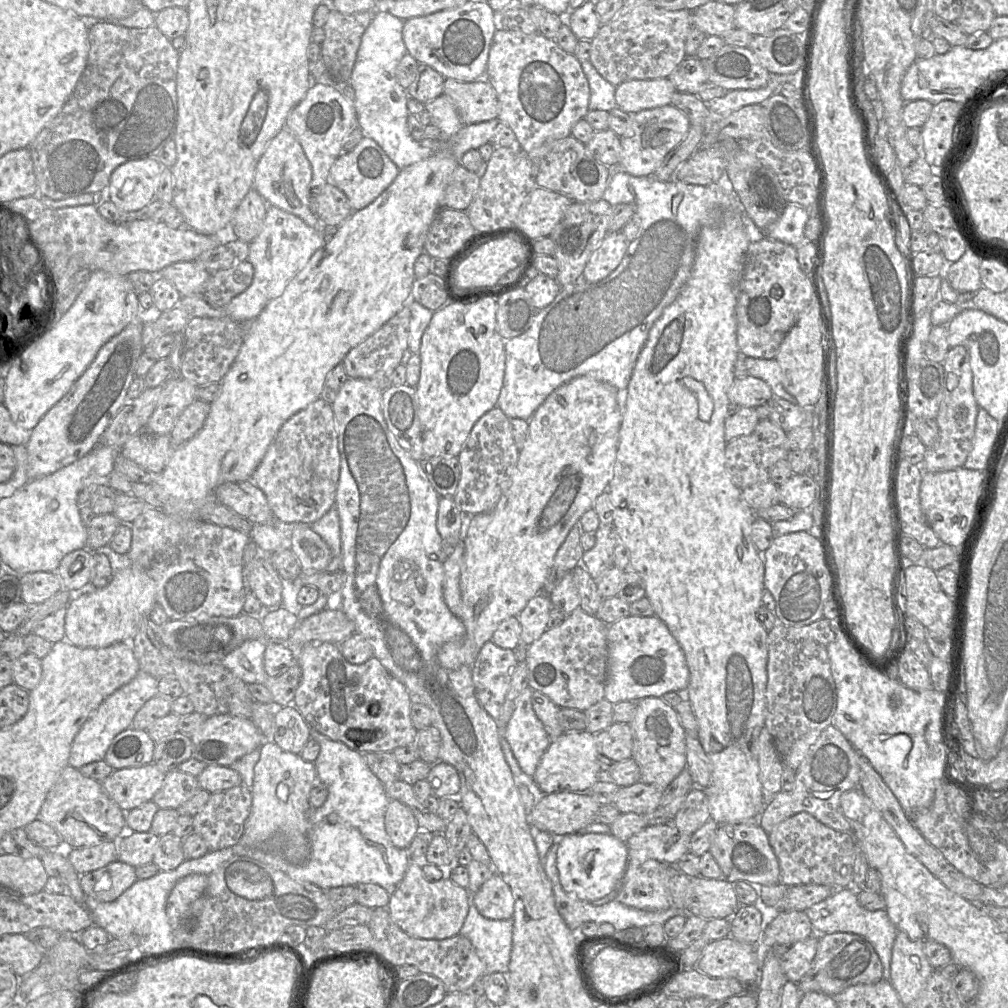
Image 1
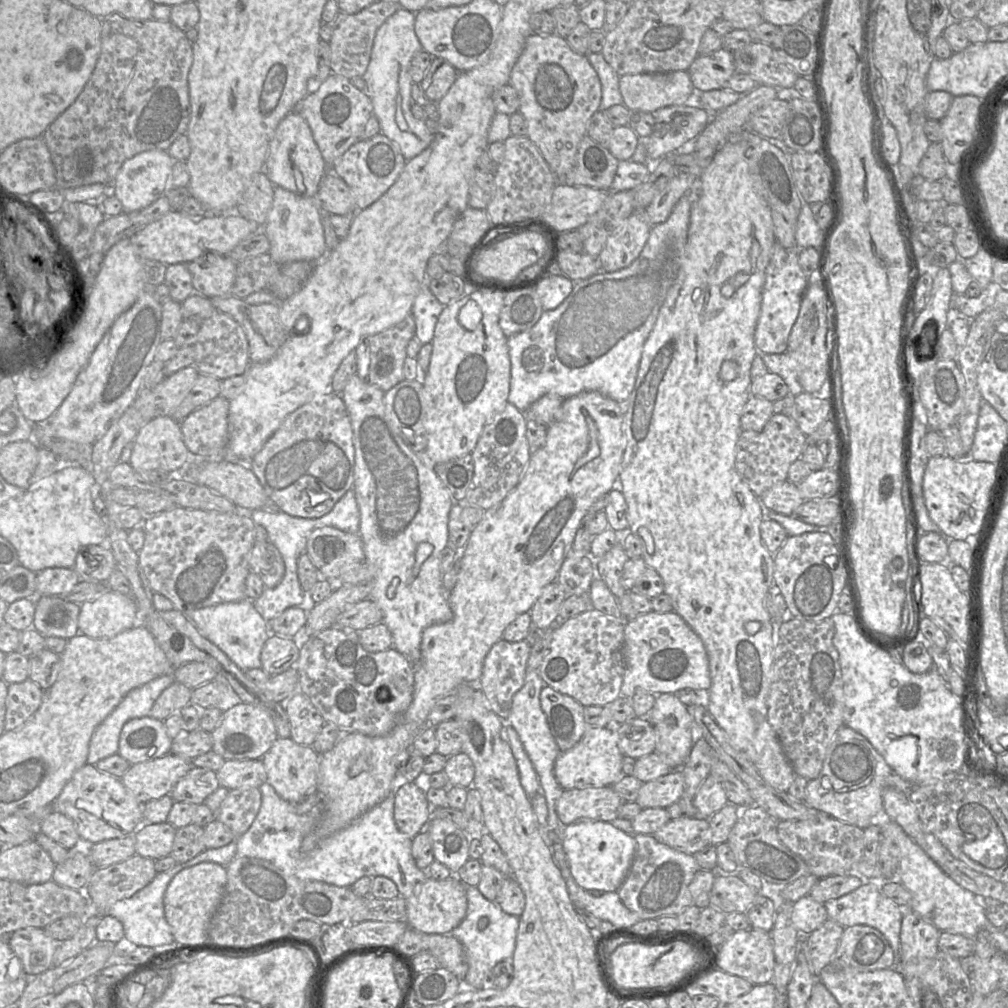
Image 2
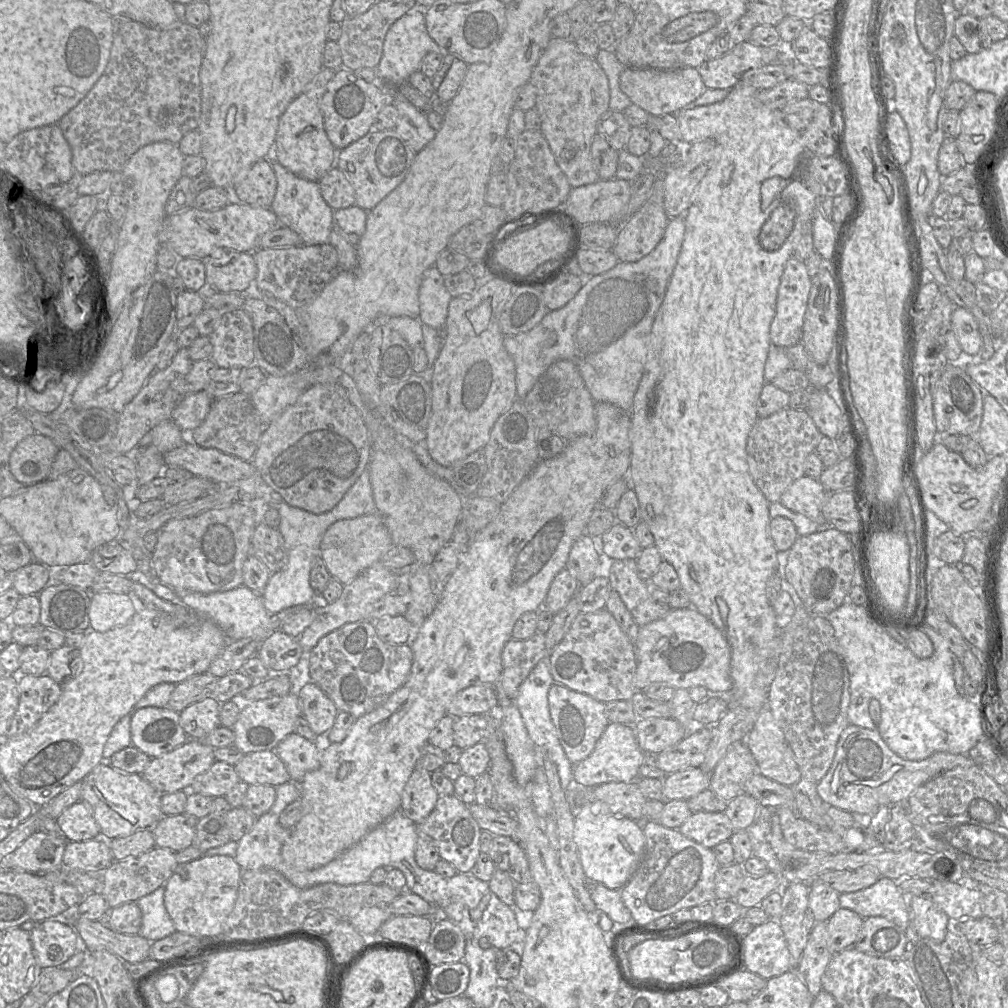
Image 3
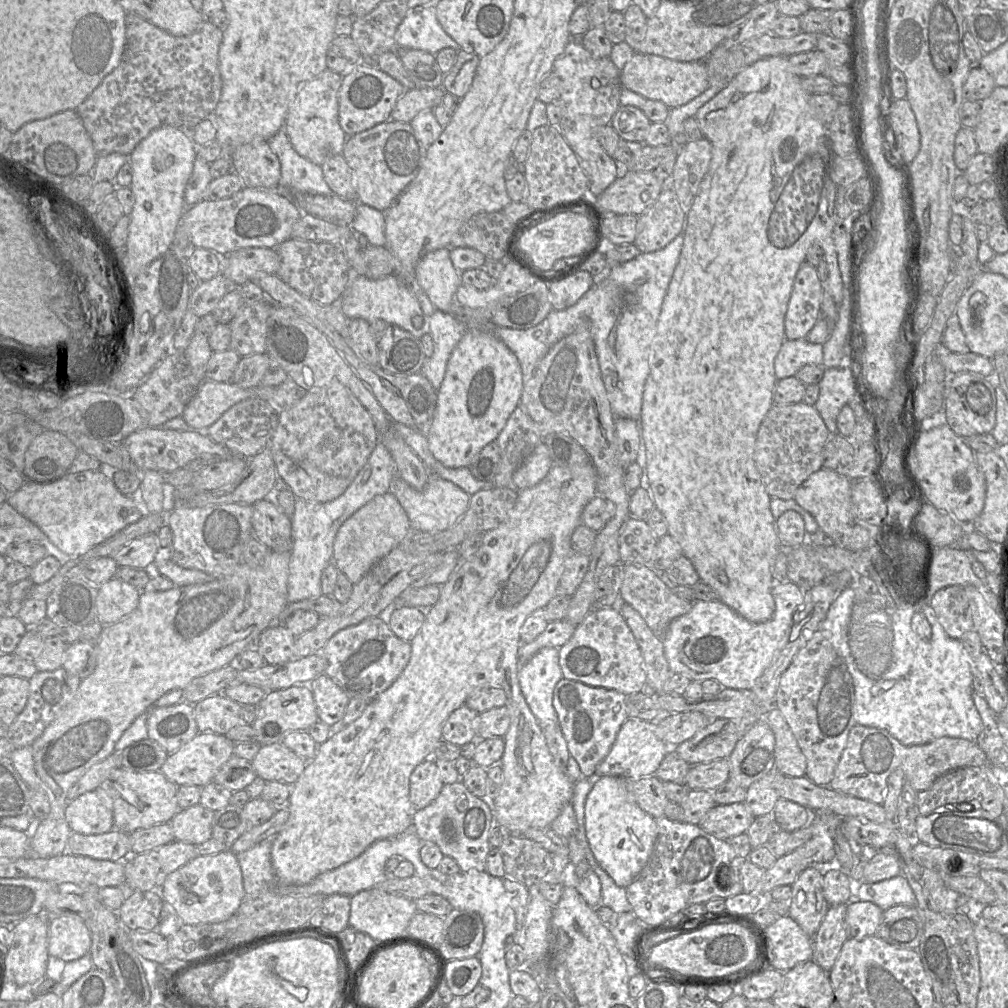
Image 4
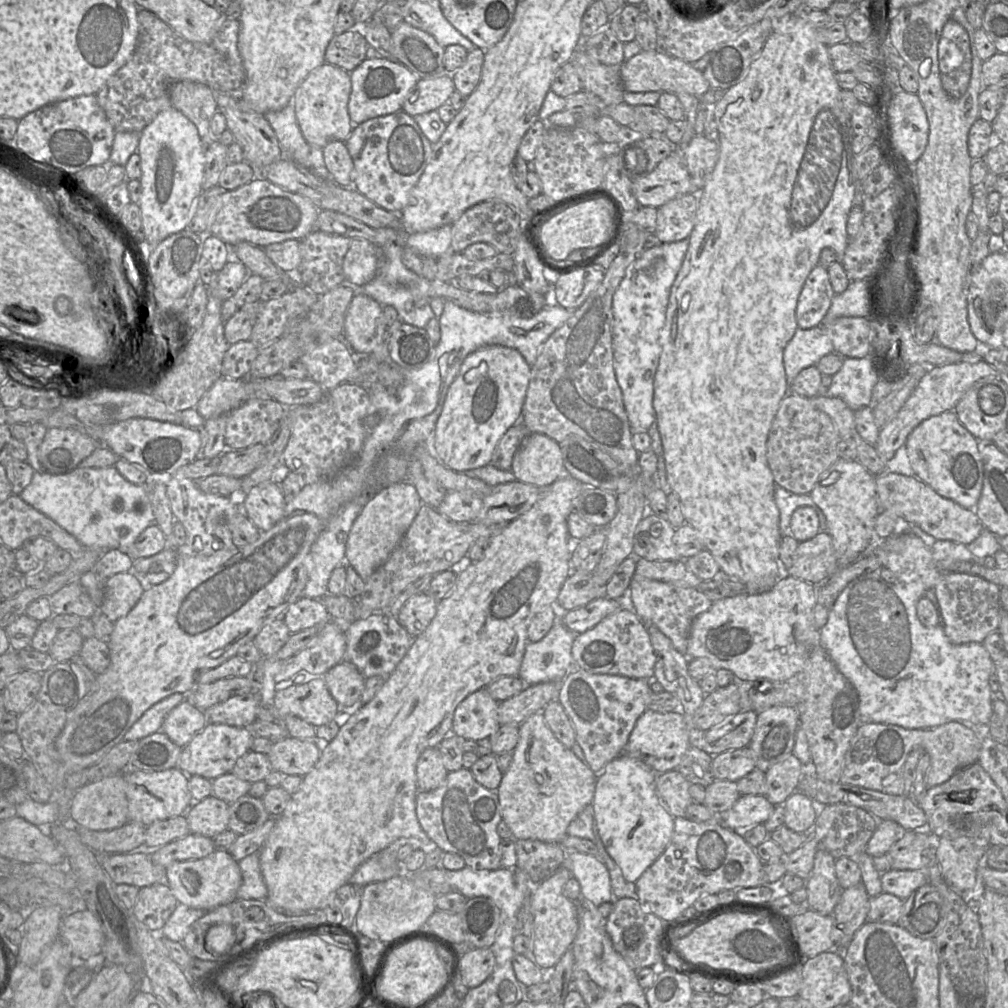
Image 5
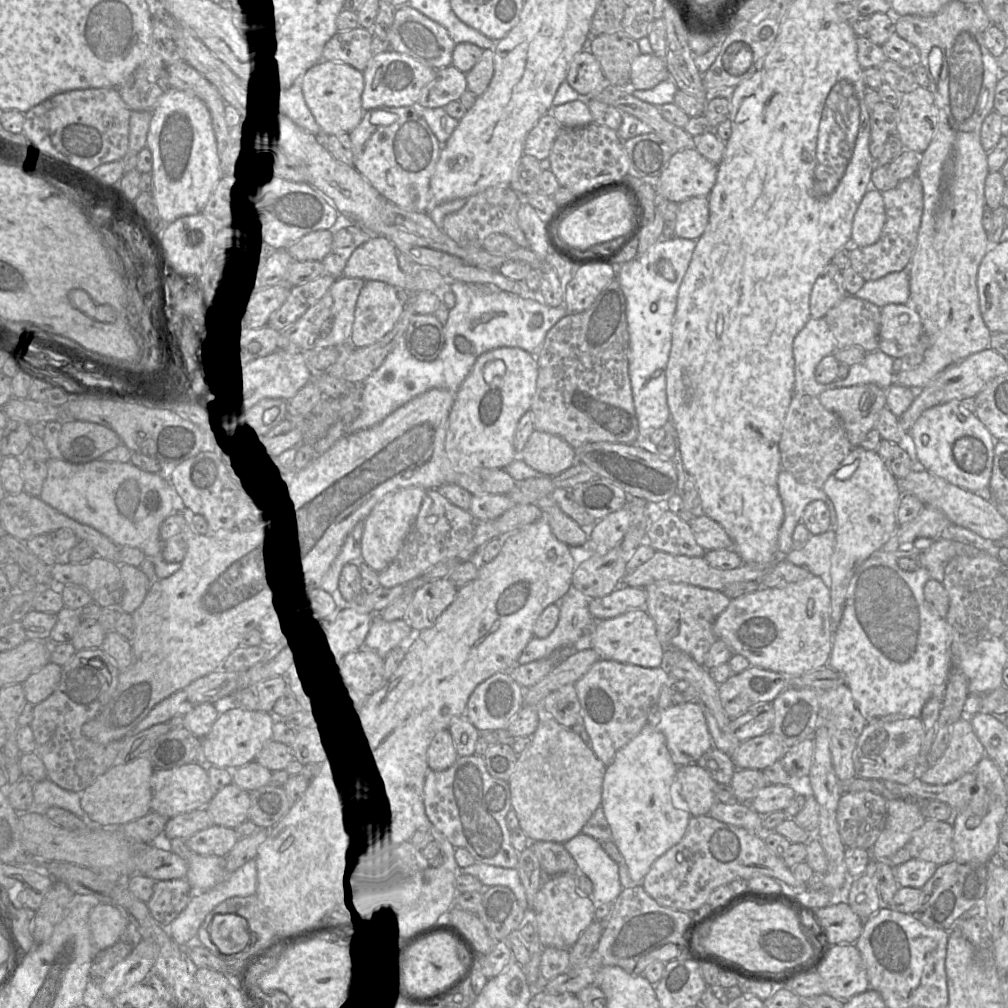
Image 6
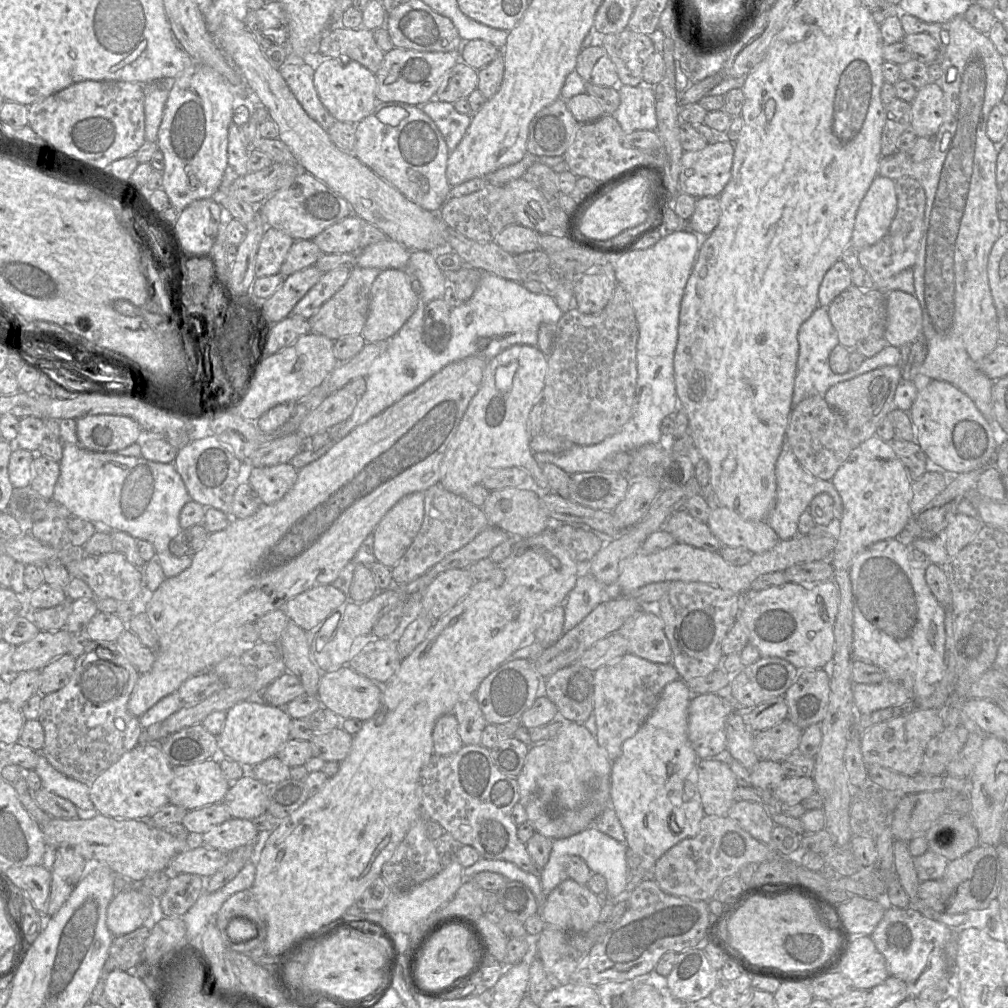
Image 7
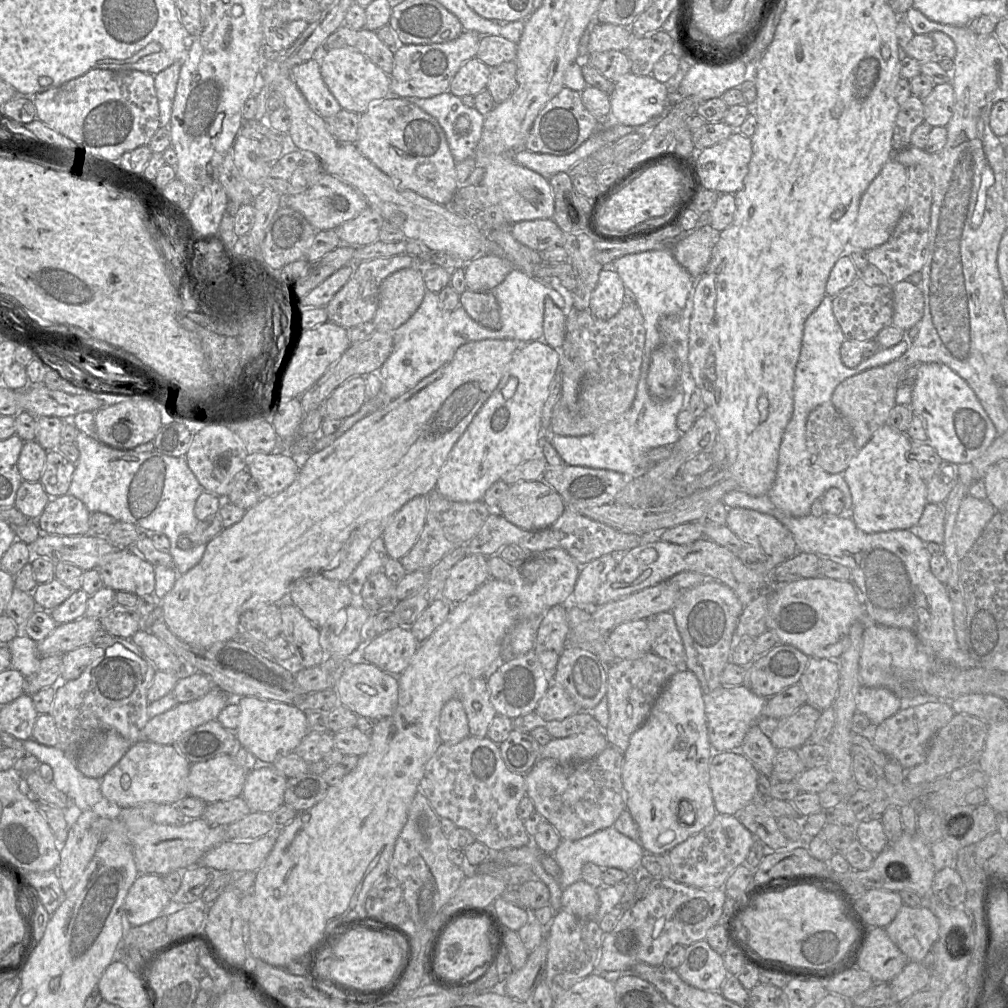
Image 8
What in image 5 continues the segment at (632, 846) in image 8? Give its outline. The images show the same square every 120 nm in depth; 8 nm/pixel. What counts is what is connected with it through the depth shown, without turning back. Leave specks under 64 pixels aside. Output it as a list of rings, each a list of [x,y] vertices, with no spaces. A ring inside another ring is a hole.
[[[565,851],[565,865],[580,884],[581,898],[597,907],[606,902],[614,904],[610,875],[599,858],[581,853]]]

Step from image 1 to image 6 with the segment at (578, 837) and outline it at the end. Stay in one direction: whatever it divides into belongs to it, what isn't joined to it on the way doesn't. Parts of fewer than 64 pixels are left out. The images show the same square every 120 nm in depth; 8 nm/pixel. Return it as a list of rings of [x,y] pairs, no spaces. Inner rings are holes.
[[[651,721],[629,743],[616,752],[610,765],[607,766],[603,787],[601,807],[612,831],[612,841],[616,844],[625,859],[630,878],[640,883],[649,872],[652,864],[684,836],[691,815],[673,806],[671,786],[678,766],[672,761],[666,745],[665,736],[659,732]]]

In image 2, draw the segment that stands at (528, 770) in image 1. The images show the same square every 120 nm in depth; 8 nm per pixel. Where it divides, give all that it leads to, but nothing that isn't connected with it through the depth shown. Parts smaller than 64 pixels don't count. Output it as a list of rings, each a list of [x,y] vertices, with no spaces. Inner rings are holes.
[[[537,671],[527,672],[523,686],[514,694],[511,709],[507,717],[507,724],[517,733],[523,748],[529,757],[538,776],[541,793],[545,797],[548,808],[547,823],[549,830],[554,830],[560,822],[555,811],[556,801],[563,793],[563,789],[554,777],[554,762],[560,753],[551,731],[546,716],[540,706],[540,691],[548,687],[540,678]]]

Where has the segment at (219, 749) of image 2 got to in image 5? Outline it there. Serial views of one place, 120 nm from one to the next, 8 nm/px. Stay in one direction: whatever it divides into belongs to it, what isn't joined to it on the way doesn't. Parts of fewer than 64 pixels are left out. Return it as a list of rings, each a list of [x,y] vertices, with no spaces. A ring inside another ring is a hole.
[[[323,677],[276,691],[274,706],[278,721],[282,722],[287,716],[293,715],[314,727],[333,720],[342,721],[348,712],[340,710]]]

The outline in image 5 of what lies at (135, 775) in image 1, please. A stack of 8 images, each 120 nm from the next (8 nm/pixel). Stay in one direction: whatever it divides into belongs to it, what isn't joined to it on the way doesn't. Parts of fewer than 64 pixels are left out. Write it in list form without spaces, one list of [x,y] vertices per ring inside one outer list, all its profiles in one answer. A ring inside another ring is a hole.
[[[208,723],[192,740],[182,747],[176,768],[188,776],[201,776],[209,780],[231,772],[236,761],[250,751],[254,737],[246,727]]]

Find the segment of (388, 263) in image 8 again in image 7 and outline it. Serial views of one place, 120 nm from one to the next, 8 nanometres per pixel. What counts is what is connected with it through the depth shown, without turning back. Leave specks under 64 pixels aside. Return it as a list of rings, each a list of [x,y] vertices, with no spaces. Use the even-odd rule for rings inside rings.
[[[353,268],[345,284],[308,319],[310,332],[333,341],[348,335],[361,334],[369,311],[370,289],[380,273],[381,270],[377,268]]]

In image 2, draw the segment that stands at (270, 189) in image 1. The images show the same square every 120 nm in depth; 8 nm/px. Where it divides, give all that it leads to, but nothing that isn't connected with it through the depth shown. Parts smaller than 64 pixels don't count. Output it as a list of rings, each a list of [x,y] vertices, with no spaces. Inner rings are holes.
[[[293,111],[279,123],[271,140],[263,171],[274,186],[304,197],[316,197],[324,176],[332,170],[326,164],[310,126],[299,113]]]

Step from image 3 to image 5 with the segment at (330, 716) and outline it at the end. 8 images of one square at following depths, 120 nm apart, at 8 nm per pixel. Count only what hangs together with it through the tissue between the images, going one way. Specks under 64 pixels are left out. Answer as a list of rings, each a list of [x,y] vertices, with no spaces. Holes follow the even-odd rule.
[[[343,660],[322,677],[341,711],[350,711],[359,705],[366,678],[353,663]]]

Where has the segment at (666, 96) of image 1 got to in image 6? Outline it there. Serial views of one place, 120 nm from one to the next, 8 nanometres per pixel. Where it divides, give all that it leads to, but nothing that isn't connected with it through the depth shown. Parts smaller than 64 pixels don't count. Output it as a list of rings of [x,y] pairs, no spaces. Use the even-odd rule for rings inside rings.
[[[640,54],[631,64],[630,88],[648,90],[669,78],[663,59],[654,54]]]

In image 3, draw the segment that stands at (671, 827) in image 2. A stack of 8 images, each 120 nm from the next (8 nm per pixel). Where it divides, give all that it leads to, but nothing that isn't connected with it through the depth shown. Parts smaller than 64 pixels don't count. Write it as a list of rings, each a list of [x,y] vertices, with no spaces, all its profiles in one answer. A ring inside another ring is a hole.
[[[725,812],[694,813],[678,830],[683,836],[710,849],[729,841],[735,833]]]

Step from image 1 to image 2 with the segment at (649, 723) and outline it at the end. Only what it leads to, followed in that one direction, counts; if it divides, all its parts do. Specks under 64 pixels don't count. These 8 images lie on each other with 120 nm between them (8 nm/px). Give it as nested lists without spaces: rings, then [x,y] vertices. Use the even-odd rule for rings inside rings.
[[[673,693],[658,694],[652,709],[639,718],[649,721],[655,728],[657,741],[653,752],[659,754],[671,770],[681,768],[692,749],[693,718],[687,706]]]

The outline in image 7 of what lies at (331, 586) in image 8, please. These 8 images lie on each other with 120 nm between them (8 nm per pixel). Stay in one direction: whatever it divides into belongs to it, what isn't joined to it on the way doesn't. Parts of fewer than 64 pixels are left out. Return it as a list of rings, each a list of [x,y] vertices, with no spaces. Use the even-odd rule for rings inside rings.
[[[332,584],[321,585],[311,588],[290,599],[284,606],[283,610],[289,618],[289,621],[294,622],[305,631],[310,631],[321,620],[329,620],[327,618],[333,615],[333,612],[336,609],[339,608],[340,614],[342,615],[342,609],[344,609],[348,600],[351,600],[350,597],[346,597],[342,591],[334,587]]]

